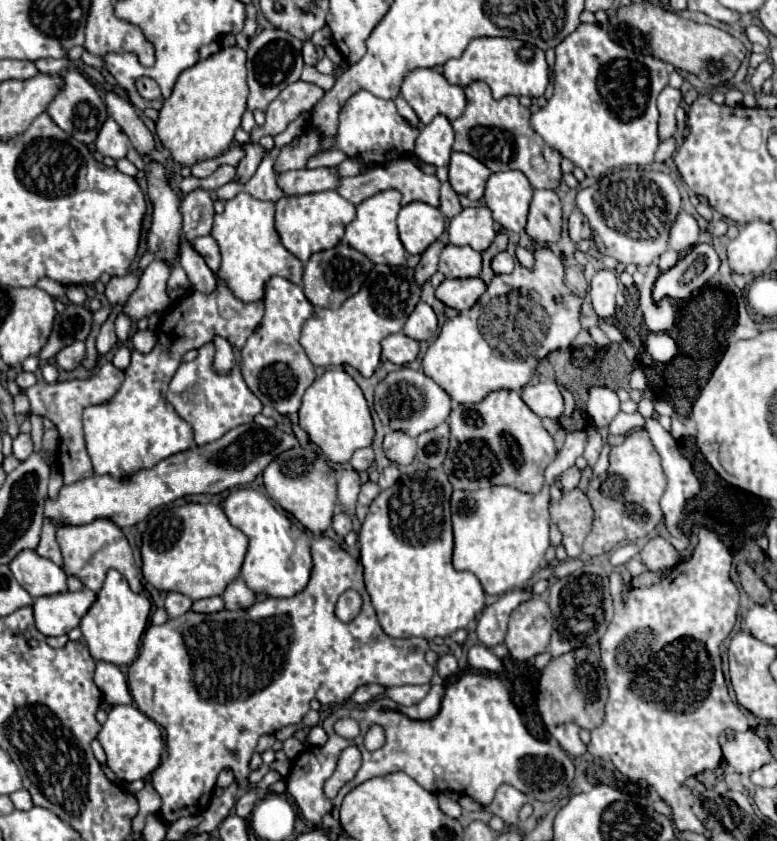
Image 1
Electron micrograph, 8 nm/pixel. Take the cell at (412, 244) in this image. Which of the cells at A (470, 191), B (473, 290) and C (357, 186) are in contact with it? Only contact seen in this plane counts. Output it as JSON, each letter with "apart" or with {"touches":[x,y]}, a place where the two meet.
{"A":"apart","B":"apart","C":{"touches":[421,202]}}

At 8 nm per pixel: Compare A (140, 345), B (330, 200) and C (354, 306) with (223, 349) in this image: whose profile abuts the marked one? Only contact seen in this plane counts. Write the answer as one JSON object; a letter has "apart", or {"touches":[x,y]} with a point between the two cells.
{"A":"apart","B":"apart","C":"apart"}

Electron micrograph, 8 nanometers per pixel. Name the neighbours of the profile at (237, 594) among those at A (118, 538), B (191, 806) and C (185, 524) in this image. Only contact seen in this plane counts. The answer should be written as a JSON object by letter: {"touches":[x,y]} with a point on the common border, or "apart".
{"A":"apart","B":{"touches":[241,608]},"C":{"touches":[228,584]}}

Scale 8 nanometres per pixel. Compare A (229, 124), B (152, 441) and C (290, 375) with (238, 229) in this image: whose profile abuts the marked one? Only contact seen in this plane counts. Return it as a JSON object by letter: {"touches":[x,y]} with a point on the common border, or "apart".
{"A":"apart","B":{"touches":[234,295]},"C":{"touches":[282,277]}}

